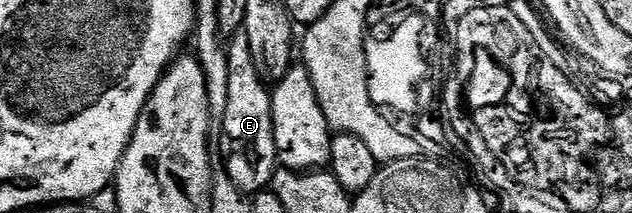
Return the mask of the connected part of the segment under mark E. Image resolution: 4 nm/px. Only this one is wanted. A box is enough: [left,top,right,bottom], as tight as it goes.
[220,34,280,194]

